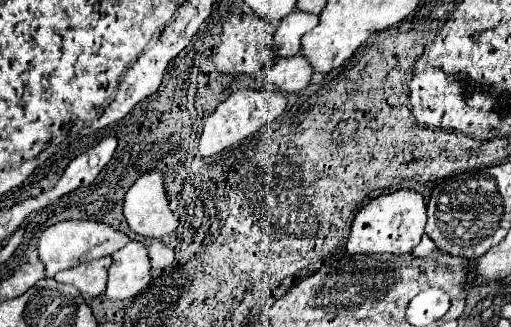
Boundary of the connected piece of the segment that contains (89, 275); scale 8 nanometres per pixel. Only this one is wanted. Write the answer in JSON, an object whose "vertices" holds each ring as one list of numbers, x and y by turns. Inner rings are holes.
{"vertices":[[102,257,90,263,82,263,78,267,60,271,54,275,56,281,74,285,80,293,96,297,106,289,106,277,108,277,108,267,112,263,112,257]]}

